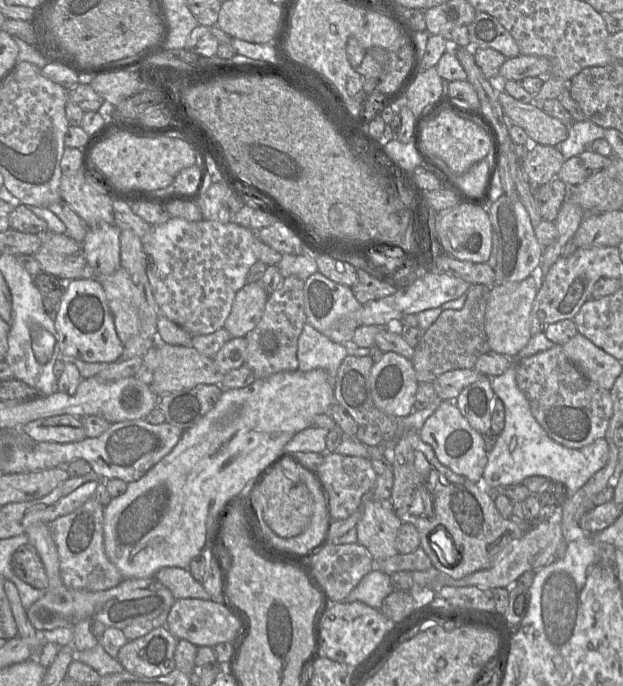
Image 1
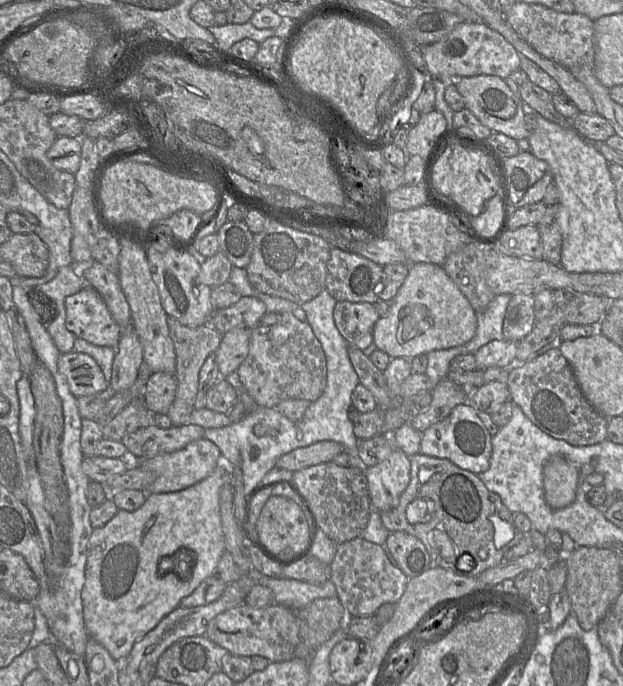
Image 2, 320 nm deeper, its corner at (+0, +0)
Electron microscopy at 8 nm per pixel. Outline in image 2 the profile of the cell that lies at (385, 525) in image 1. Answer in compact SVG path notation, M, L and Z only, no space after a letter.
M396 448L383 461L366 468L368 495L374 510L385 512L398 506L410 482L410 469L409 456Z

